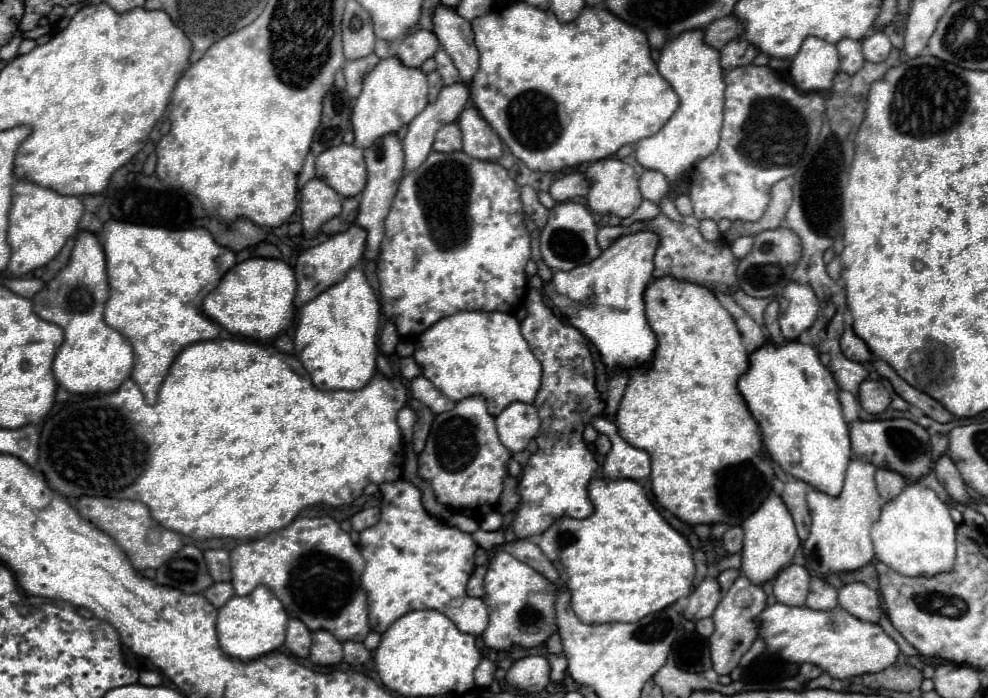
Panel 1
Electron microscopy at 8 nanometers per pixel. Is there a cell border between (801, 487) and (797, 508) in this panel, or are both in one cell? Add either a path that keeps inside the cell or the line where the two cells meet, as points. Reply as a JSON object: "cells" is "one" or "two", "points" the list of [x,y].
{"cells":"one","points":[[801,499]]}

